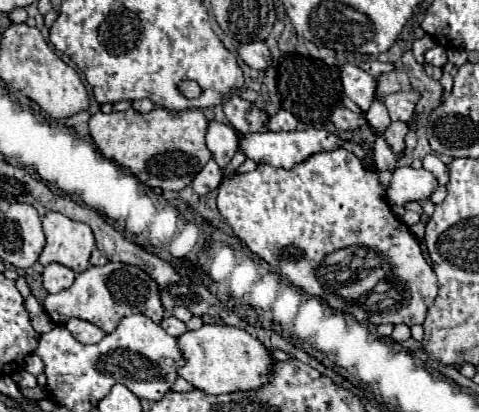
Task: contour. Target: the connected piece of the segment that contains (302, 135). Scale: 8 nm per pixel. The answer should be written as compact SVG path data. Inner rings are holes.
M305 129L305 131L289 131L289 133L247 133L239 141L239 149L247 155L247 159L253 159L255 163L267 163L273 167L293 169L295 165L307 161L315 153L329 153L341 147L341 137L337 133L325 131L325 129Z

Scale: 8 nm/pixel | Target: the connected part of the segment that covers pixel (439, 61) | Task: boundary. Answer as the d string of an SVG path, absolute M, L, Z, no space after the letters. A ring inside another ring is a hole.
M437 45L437 47L433 47L433 49L429 49L429 51L425 53L425 63L443 67L445 61L447 61L447 53L445 53L445 49L443 49L441 45Z

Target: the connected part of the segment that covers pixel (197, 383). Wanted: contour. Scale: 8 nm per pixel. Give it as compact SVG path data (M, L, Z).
M203 325L197 331L185 331L179 337L179 347L187 359L183 369L179 369L179 377L209 395L255 391L273 379L275 359L269 349L245 329L229 325Z

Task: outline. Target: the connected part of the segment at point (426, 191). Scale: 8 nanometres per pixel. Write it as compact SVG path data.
M399 167L393 171L391 187L387 189L387 199L395 205L405 205L407 201L423 201L429 199L437 185L437 177L423 167Z

